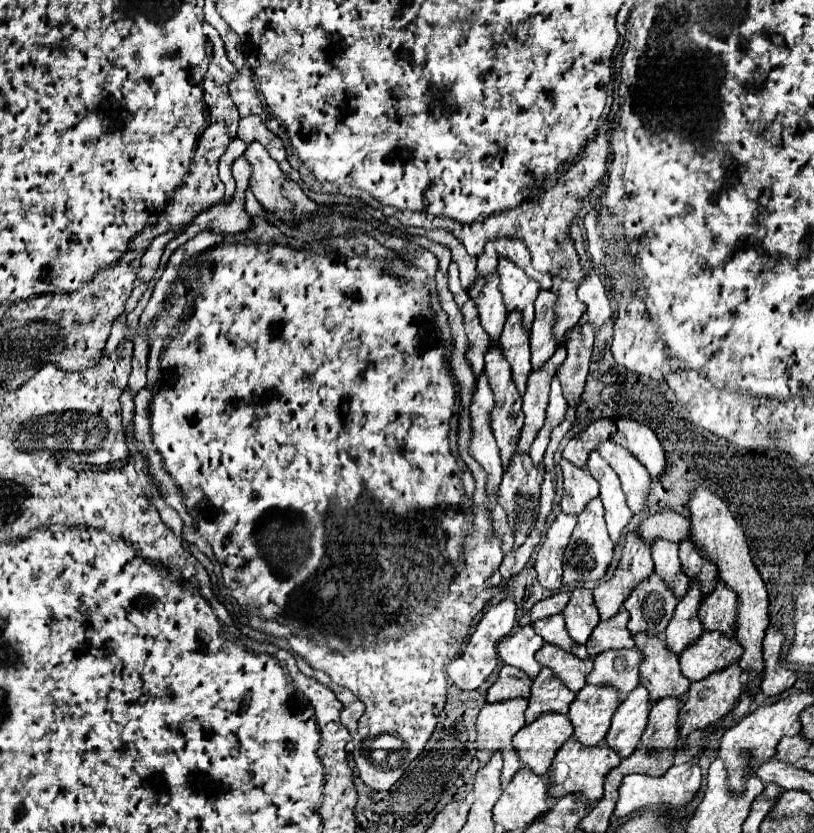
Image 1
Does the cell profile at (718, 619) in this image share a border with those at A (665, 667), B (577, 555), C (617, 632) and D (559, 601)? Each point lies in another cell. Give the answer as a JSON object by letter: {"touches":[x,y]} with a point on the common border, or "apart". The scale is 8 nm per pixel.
{"A":"apart","B":"apart","C":"apart","D":"apart"}

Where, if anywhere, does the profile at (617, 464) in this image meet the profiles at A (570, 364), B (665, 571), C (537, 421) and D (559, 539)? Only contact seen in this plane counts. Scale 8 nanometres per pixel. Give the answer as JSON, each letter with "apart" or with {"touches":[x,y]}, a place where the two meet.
{"A":"apart","B":"apart","C":"apart","D":"apart"}

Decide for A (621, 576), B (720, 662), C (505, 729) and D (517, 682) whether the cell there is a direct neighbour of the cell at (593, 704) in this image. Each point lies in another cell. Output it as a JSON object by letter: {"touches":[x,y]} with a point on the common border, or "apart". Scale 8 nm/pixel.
{"A":"apart","B":"apart","C":"apart","D":"apart"}

